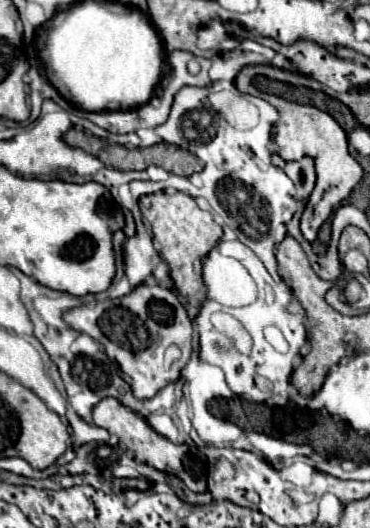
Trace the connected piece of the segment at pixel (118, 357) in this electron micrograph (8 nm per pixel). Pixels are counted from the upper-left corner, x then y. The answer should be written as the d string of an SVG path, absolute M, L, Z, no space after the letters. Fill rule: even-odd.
M138 285L130 295L122 297L118 305L110 309L102 307L74 307L64 313L64 321L96 341L106 349L106 355L120 365L122 379L132 387L134 397L144 401L152 399L168 383L174 383L180 377L182 367L186 365L192 353L192 323L186 315L186 309L180 305L174 291L160 285ZM176 345L182 351L178 367L164 367L164 351Z

